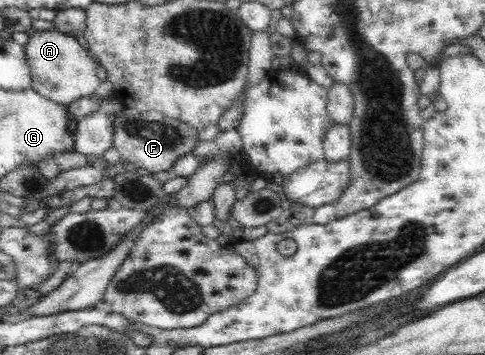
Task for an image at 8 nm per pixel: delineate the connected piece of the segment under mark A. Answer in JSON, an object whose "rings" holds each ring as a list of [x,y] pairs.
{"rings":[[[59,30],[36,31],[25,45],[25,55],[31,70],[31,86],[38,94],[60,105],[90,96],[101,83],[96,76],[95,57],[79,40]]]}

